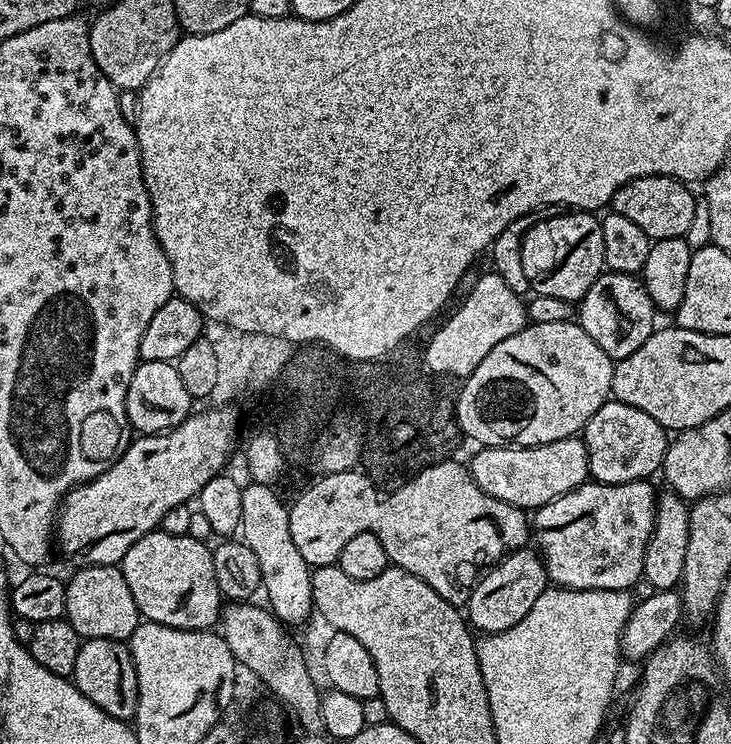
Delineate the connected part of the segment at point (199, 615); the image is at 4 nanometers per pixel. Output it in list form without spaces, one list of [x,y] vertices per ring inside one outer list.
[[[162,530],[147,532],[121,558],[118,565],[120,573],[126,578],[126,586],[130,586],[130,594],[134,594],[134,606],[138,606],[141,617],[147,623],[195,632],[207,632],[217,627],[221,619],[222,597],[214,578],[212,548],[194,537],[192,534],[175,536]]]

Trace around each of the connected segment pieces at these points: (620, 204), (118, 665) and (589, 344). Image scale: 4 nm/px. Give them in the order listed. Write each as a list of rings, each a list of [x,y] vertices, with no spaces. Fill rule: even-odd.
[[[639,176],[616,191],[610,208],[622,214],[622,218],[630,218],[630,222],[635,222],[653,242],[687,237],[696,220],[696,200],[688,188],[691,187],[687,183],[671,180],[668,176]]]
[[[94,638],[84,640],[78,650],[78,658],[74,662],[71,681],[76,688],[98,710],[110,714],[115,720],[131,721],[138,710],[138,674],[134,666],[132,649],[123,640],[111,640],[110,638]]]
[[[567,320],[566,322],[542,322],[541,324],[529,323],[522,330],[518,330],[514,338],[506,338],[506,342],[498,342],[498,346],[494,346],[494,350],[490,350],[490,354],[486,354],[486,358],[478,362],[478,370],[474,370],[474,374],[470,374],[463,381],[464,389],[462,387],[459,389],[456,401],[456,417],[460,423],[461,433],[467,439],[469,436],[470,439],[477,440],[477,445],[486,448],[529,448],[546,442],[558,442],[567,436],[583,433],[590,418],[594,418],[596,411],[612,396],[613,367],[614,361],[606,354],[606,350],[602,350],[602,346],[598,346],[598,342],[594,342],[594,338],[586,334],[586,330],[579,322]]]

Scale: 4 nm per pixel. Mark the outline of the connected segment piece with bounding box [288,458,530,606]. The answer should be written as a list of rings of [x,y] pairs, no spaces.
[[[449,458],[422,470],[411,480],[403,481],[399,485],[401,488],[390,493],[385,500],[376,500],[376,488],[371,478],[363,476],[360,470],[321,475],[321,480],[314,481],[296,501],[291,501],[288,517],[294,546],[298,546],[302,558],[306,558],[312,568],[321,568],[339,561],[342,546],[346,546],[354,534],[372,532],[378,542],[382,542],[382,550],[386,550],[395,567],[422,578],[422,582],[426,582],[434,594],[446,598],[446,602],[467,605],[474,581],[485,571],[486,565],[497,564],[509,552],[529,543],[530,516],[525,509],[486,494],[486,490],[472,481],[471,471],[454,461]]]

